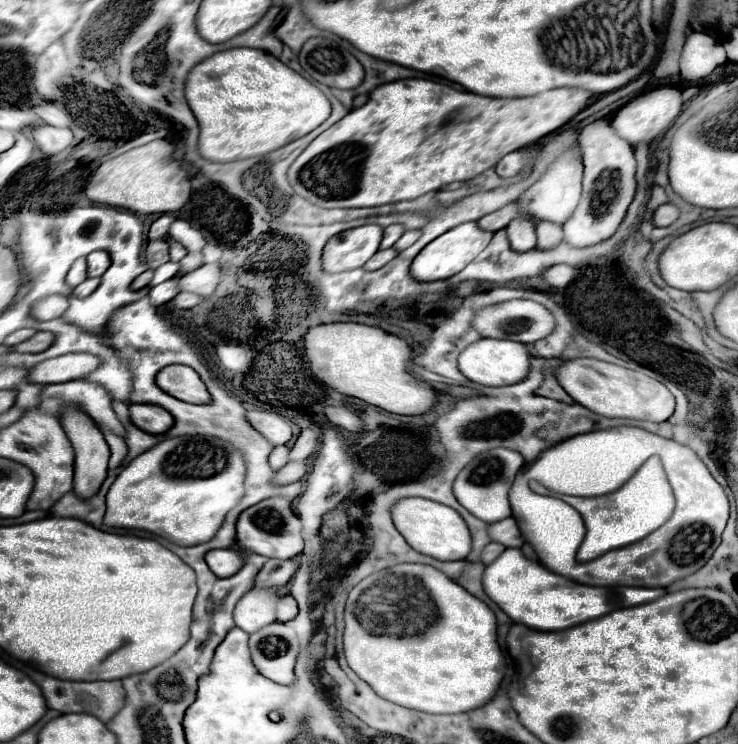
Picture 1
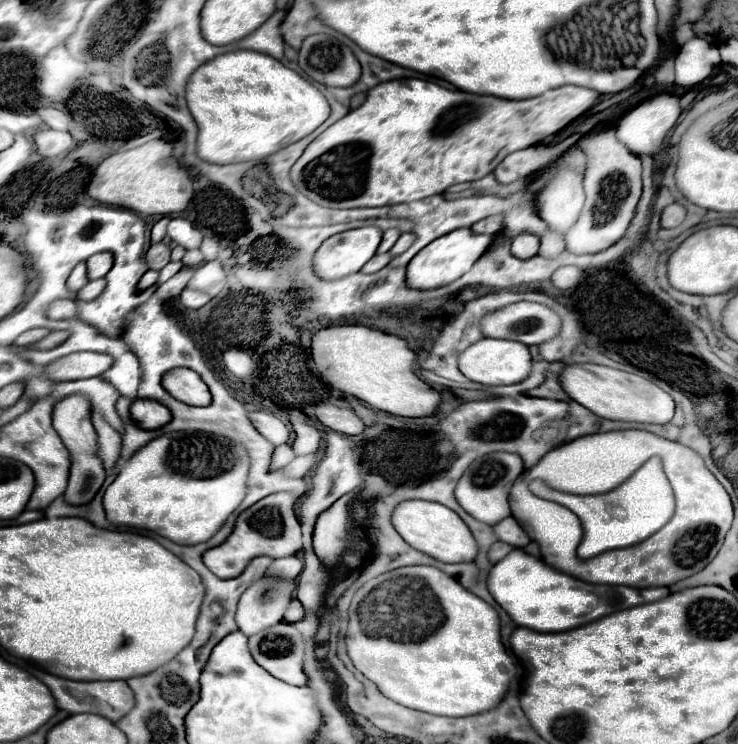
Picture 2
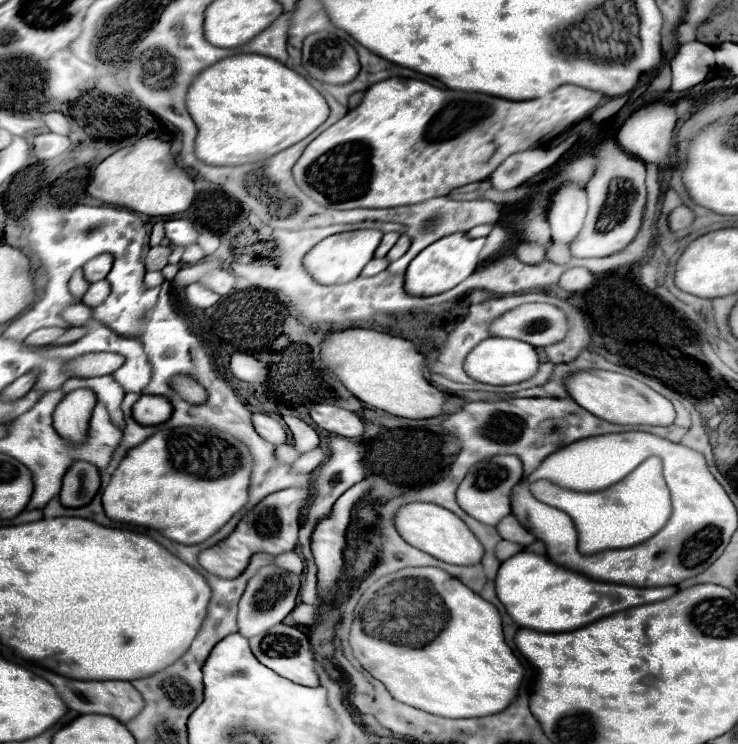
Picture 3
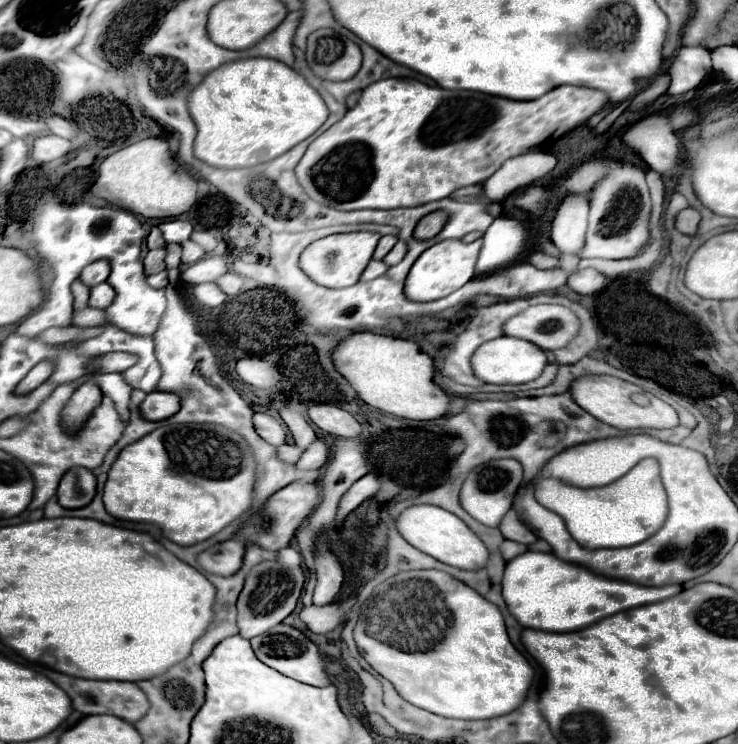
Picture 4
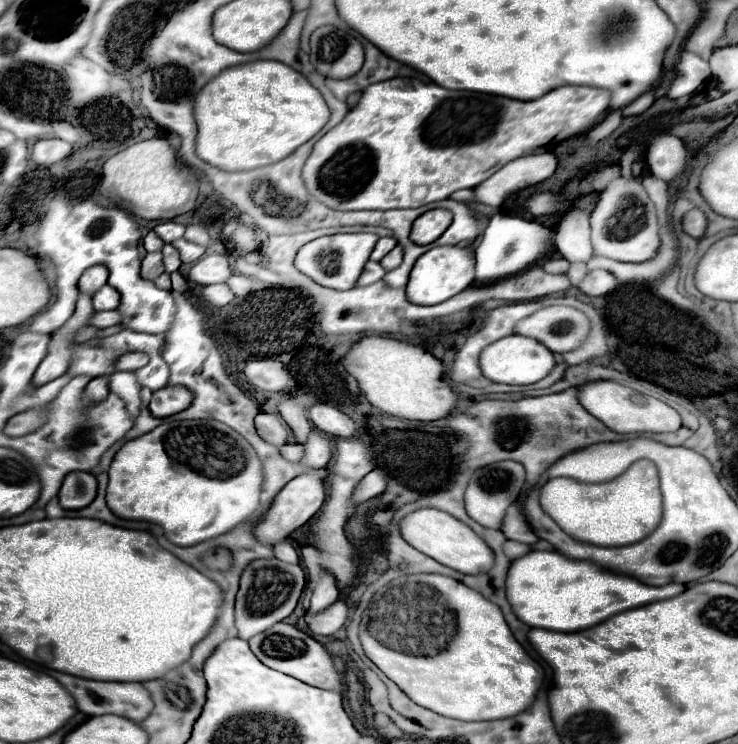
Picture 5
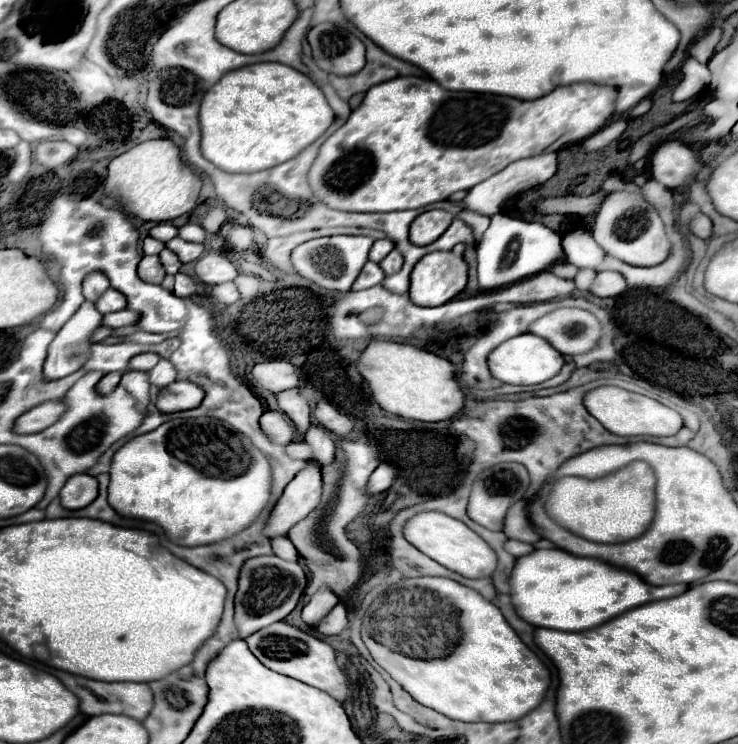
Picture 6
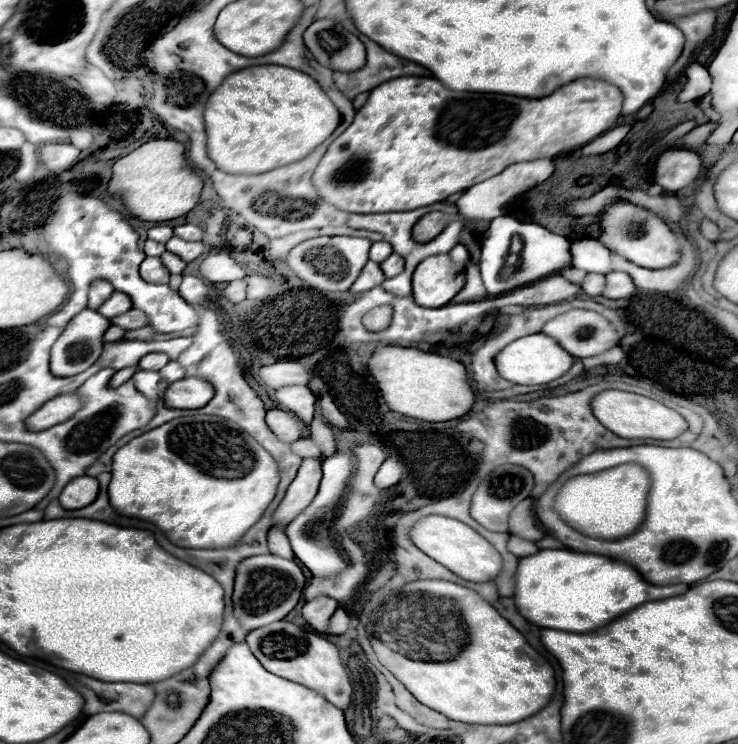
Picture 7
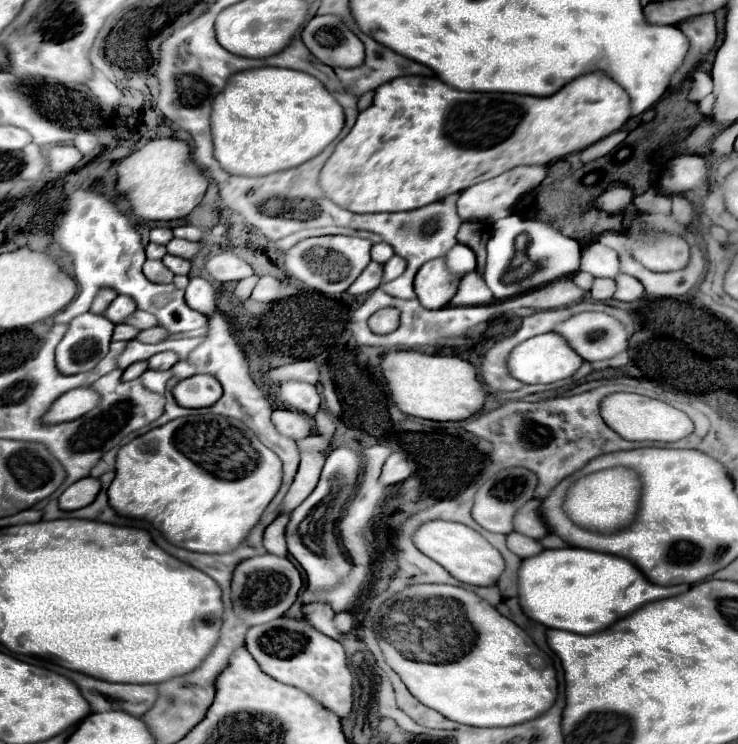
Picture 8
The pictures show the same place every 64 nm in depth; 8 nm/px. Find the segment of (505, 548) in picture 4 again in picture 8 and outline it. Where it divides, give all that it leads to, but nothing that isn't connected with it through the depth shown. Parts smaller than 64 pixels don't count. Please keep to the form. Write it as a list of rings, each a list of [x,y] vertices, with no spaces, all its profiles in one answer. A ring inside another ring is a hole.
[[[512,532],[508,534],[508,548],[520,556],[520,558],[530,558],[530,556],[536,556],[538,552],[542,552],[542,546],[538,540],[530,540],[528,536],[522,536],[518,532]]]

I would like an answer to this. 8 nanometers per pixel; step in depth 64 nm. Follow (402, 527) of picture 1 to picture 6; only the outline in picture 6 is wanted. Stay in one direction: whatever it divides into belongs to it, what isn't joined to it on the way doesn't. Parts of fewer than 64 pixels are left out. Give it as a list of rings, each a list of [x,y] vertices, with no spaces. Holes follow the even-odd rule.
[[[440,512],[416,514],[412,520],[408,520],[404,528],[404,536],[420,552],[430,556],[438,564],[446,566],[448,570],[462,574],[464,578],[488,578],[496,570],[498,558],[494,556],[494,550],[486,544],[486,540],[482,540],[474,530],[470,530],[460,520],[450,518],[446,514]]]

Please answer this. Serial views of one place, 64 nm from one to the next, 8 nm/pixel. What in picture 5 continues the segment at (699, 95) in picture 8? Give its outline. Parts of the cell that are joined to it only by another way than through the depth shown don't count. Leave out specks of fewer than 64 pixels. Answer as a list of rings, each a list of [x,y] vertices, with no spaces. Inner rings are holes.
[[[682,52],[680,60],[676,64],[676,80],[670,86],[668,96],[670,98],[682,98],[682,96],[690,96],[699,90],[706,80],[711,78],[708,62],[704,62],[698,54],[692,52]]]

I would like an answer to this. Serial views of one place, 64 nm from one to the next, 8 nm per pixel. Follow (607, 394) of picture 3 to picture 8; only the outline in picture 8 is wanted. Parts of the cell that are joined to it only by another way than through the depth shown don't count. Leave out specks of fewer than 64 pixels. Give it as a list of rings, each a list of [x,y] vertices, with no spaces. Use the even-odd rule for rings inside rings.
[[[610,394],[604,398],[600,414],[604,418],[604,422],[618,432],[622,438],[626,440],[634,440],[634,442],[676,442],[682,440],[686,436],[690,436],[694,432],[694,422],[690,420],[688,414],[684,414],[682,410],[660,402],[660,400],[652,400],[640,394]]]

